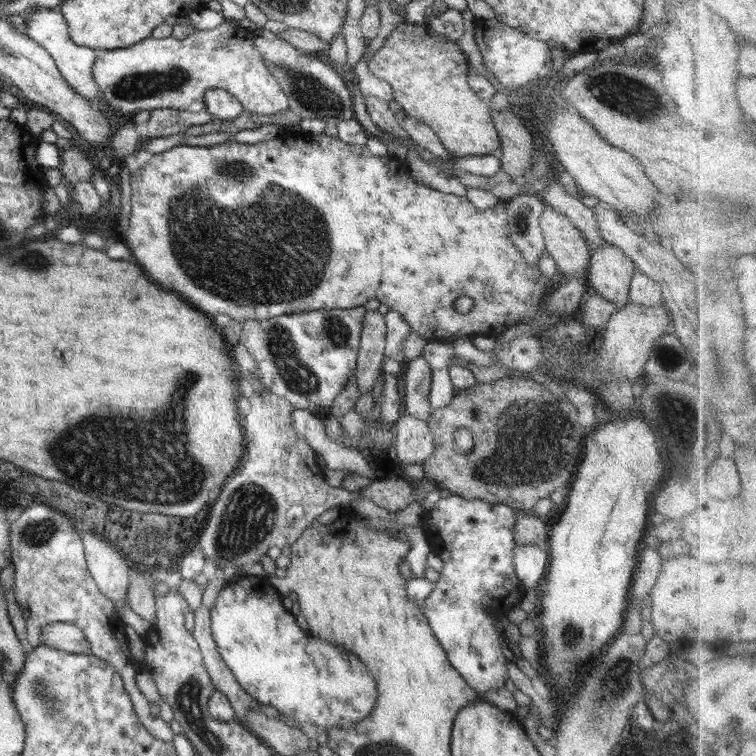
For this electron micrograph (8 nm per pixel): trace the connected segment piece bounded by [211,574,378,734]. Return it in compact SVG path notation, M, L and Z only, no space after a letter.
M246 574L246 576L238 578L234 583L227 584L224 589L220 590L215 603L211 607L211 633L223 661L228 665L235 679L241 684L241 687L254 698L255 701L275 708L279 714L285 716L287 721L295 725L301 726L305 723L314 724L318 734L322 734L322 732L326 734L331 726L349 728L352 724L355 724L355 722L360 722L365 716L371 714L374 706L376 706L376 698L378 698L376 680L374 680L374 675L370 672L368 665L363 660L360 660L360 657L352 651L346 652L346 650L342 650L340 646L336 648L334 644L330 644L330 642L326 642L326 640L314 638L312 634L308 634L307 629L302 630L302 627L297 623L296 617L283 605L281 597L282 594L270 584L270 579L260 575Z

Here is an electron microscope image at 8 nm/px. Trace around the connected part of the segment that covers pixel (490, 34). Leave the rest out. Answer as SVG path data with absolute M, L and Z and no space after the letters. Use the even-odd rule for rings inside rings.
M496 16L490 19L476 19L474 34L486 69L494 74L494 78L504 85L508 93L519 86L527 86L528 82L536 78L549 78L552 57L548 43L526 36L523 32L504 24Z

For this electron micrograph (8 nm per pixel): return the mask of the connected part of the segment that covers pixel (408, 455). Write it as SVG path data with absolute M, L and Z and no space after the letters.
M412 415L400 417L393 431L395 441L392 452L396 452L402 464L422 465L435 452L435 438L432 437L429 423Z

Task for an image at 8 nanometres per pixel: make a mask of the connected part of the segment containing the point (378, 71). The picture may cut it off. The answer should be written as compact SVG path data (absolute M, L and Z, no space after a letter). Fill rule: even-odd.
M404 22L396 26L396 28L394 28L386 37L386 42L384 42L384 45L375 53L370 55L367 65L372 76L378 77L381 81L388 82L388 84L390 84L392 90L394 91L393 100L400 104L401 112L411 116L412 118L417 118L424 124L427 124L437 134L437 137L449 150L450 154L452 154L452 157L492 155L496 149L500 149L501 142L498 131L495 129L493 120L491 118L490 105L487 101L480 98L480 96L475 92L468 82L470 66L467 56L455 41L448 39L448 37L434 31L434 29L432 29L428 23L425 22L423 25L410 25L408 22Z

